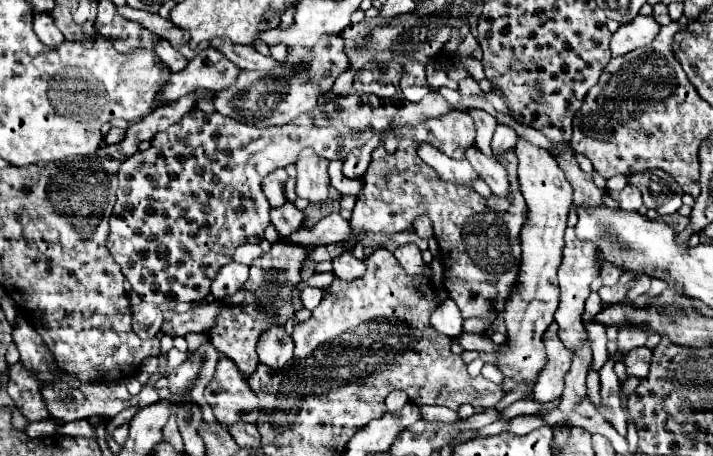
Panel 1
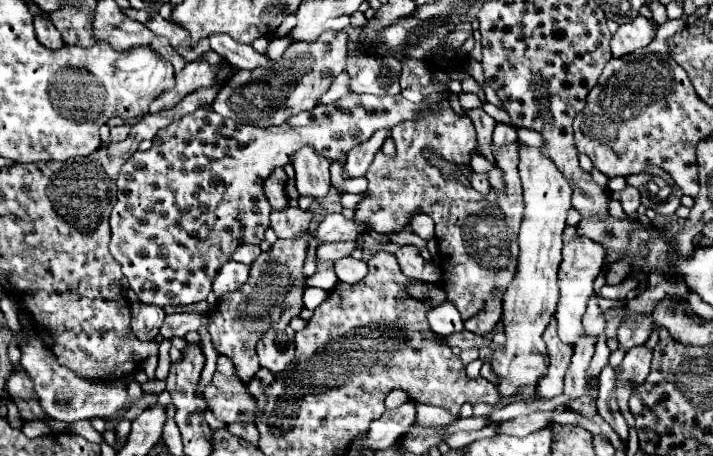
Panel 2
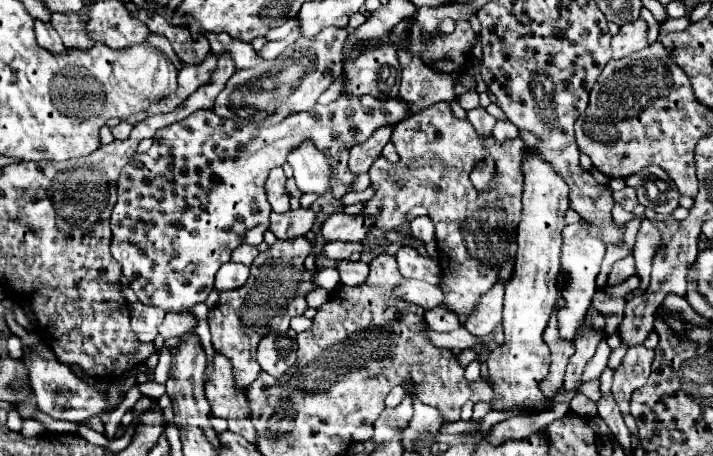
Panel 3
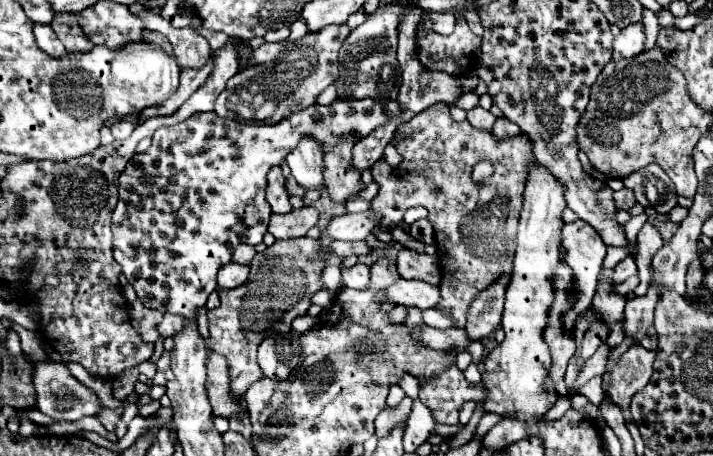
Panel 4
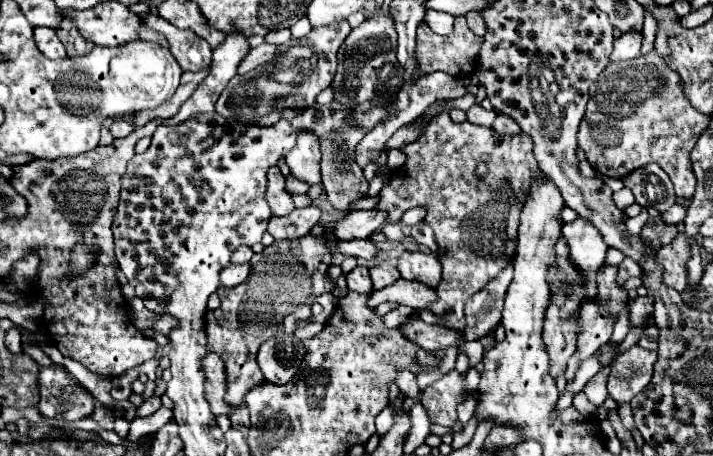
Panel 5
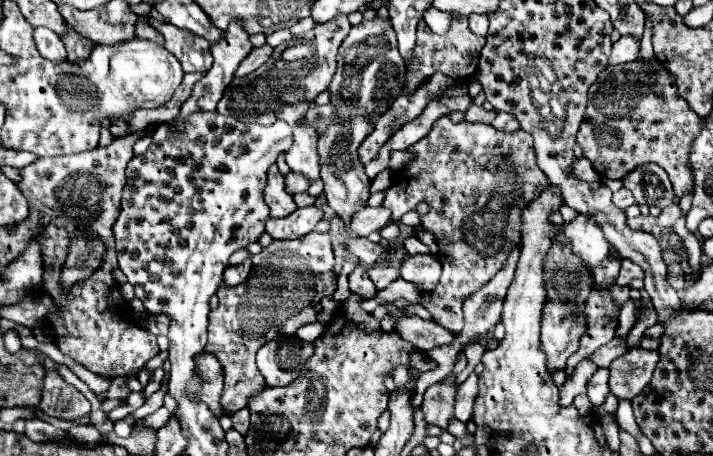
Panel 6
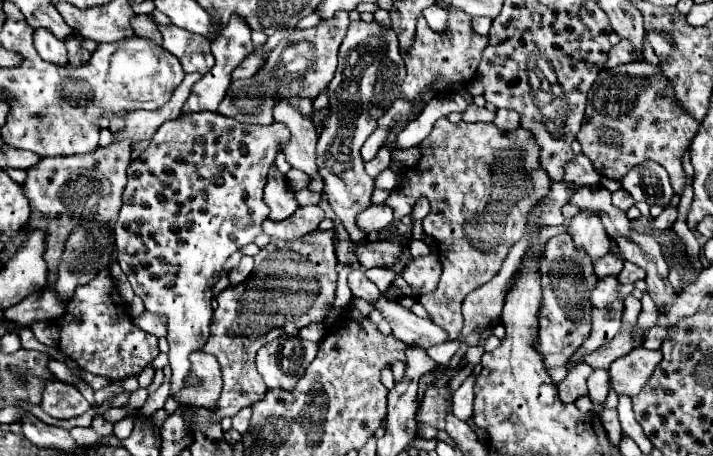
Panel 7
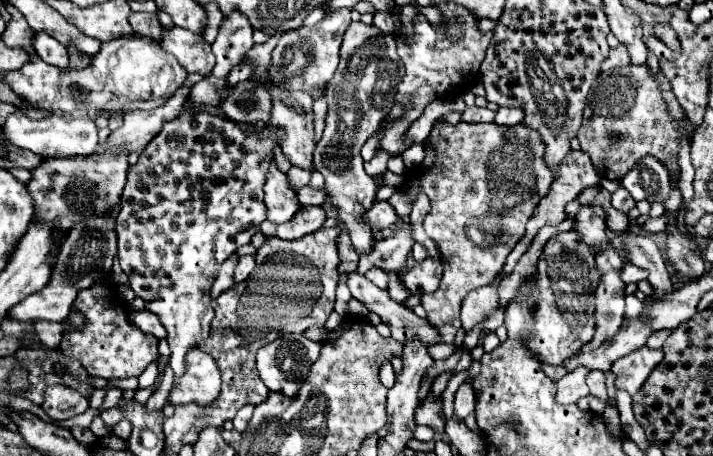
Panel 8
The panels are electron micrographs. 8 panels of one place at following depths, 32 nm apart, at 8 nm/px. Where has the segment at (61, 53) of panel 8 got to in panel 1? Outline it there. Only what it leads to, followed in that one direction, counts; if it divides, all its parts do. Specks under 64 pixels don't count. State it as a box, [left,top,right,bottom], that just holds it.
[34,12,64,46]

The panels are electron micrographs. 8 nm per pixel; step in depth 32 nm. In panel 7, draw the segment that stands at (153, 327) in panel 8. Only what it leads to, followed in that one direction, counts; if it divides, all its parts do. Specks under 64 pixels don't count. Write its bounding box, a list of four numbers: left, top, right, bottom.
[134,314,166,336]

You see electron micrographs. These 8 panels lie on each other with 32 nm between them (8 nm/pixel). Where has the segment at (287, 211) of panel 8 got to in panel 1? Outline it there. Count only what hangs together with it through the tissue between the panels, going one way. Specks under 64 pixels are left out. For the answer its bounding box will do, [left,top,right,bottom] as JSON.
[262,168,288,206]

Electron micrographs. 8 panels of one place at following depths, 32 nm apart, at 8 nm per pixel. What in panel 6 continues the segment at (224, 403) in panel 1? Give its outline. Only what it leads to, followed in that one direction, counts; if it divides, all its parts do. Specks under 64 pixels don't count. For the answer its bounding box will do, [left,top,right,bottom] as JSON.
[198,354,226,416]

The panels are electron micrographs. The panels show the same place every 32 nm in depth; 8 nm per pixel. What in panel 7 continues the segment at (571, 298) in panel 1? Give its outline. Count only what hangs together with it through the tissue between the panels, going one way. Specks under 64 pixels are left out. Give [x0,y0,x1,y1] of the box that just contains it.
[566,212,612,262]

